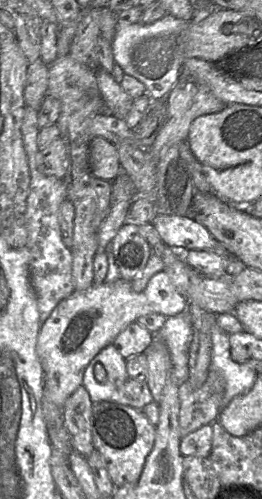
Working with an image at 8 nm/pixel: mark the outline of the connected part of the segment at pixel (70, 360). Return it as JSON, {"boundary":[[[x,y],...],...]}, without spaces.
{"boundary":[[[159,271],[153,275],[142,292],[135,292],[131,282],[122,278],[112,283],[93,284],[84,291],[75,291],[62,300],[52,311],[49,318],[42,324],[36,344],[36,353],[43,368],[43,387],[51,401],[60,408],[69,396],[82,385],[83,375],[89,362],[131,323],[141,316],[159,313],[172,317],[186,311],[187,299],[173,286],[168,274]]]}

